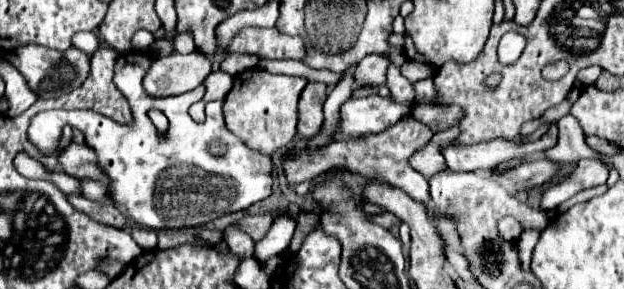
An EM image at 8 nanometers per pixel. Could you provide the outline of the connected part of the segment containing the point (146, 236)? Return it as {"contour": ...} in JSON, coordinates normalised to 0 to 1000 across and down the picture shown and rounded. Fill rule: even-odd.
{"contour":[[[210,775],[210,803],[213,803],[213,830],[229,858],[229,865],[242,865],[252,851],[252,817],[242,803],[242,796],[232,796],[232,789],[223,789],[223,782],[213,782]]]}

